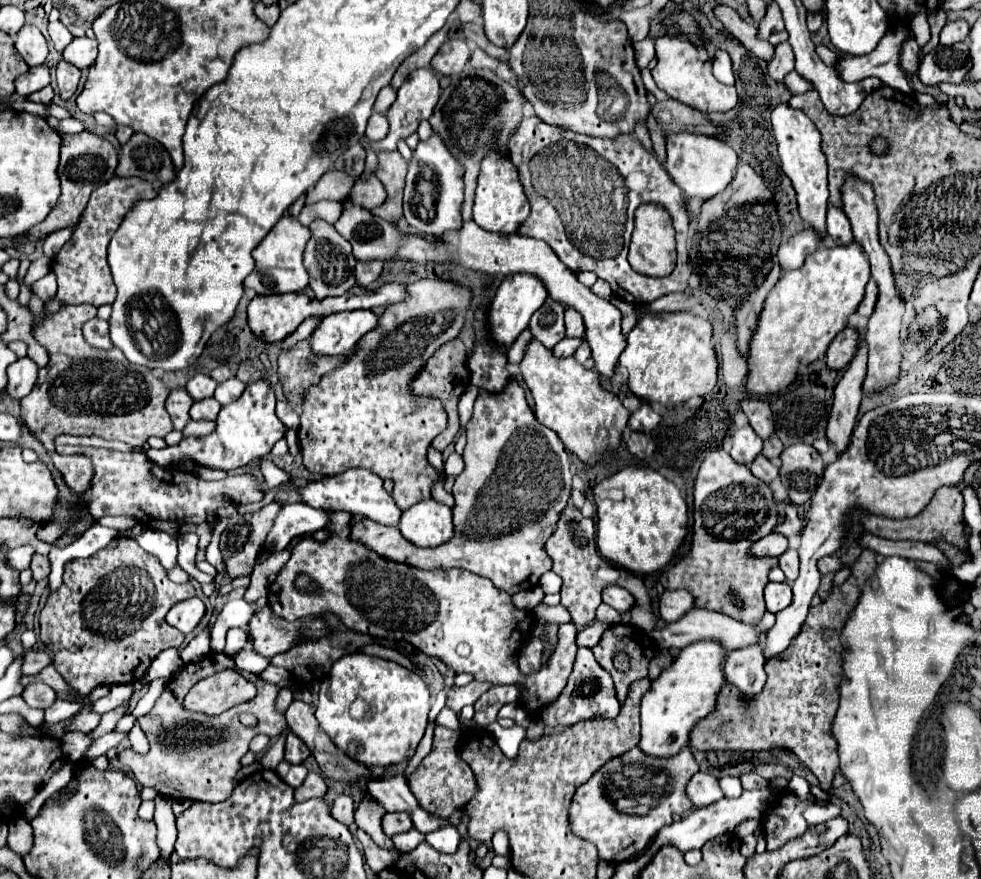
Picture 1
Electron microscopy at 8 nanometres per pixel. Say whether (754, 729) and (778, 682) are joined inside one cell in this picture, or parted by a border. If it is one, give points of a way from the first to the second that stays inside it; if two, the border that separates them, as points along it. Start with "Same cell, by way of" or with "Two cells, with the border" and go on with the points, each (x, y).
Same cell, by way of (762, 706)

